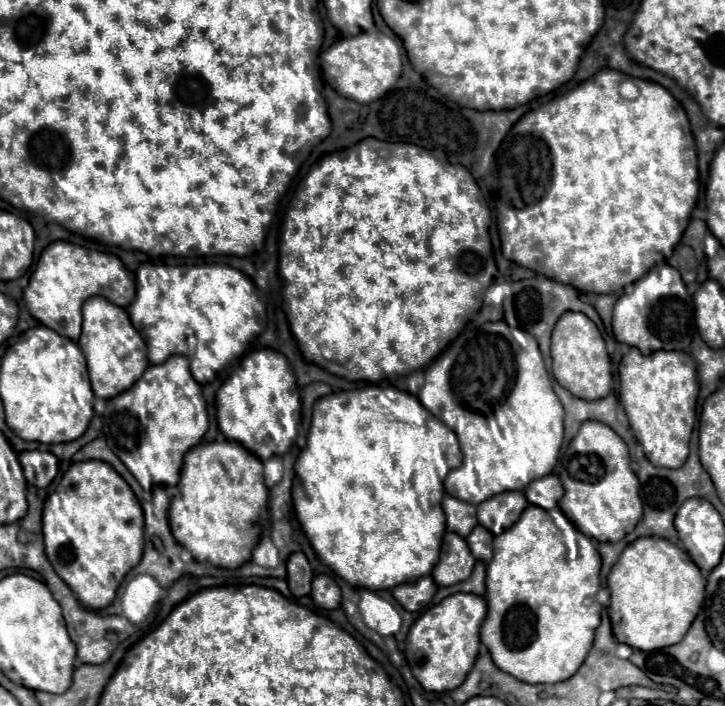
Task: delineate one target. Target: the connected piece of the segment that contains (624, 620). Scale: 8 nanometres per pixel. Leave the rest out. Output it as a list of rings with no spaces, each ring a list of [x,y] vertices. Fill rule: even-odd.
[[[659,536],[631,542],[611,568],[609,618],[617,642],[651,652],[683,640],[695,620],[705,594],[705,578],[689,554]]]

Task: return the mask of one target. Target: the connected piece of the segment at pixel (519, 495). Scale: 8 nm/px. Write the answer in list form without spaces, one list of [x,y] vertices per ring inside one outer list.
[[[501,492],[477,506],[477,520],[495,536],[509,530],[527,508],[523,492]]]

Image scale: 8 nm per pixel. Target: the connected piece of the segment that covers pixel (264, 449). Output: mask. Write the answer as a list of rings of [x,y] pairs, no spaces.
[[[263,348],[243,357],[235,374],[231,374],[217,392],[217,422],[227,440],[239,442],[263,462],[273,454],[281,456],[288,452],[293,445],[287,438],[293,436],[295,440],[301,418],[301,400],[295,379],[287,358],[277,350]]]

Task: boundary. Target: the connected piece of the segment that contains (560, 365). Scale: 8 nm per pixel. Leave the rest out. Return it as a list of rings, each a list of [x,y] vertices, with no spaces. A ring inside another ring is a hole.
[[[565,312],[553,328],[551,338],[553,376],[563,388],[581,400],[599,400],[611,392],[611,360],[605,348],[605,340],[597,326],[577,312]]]

